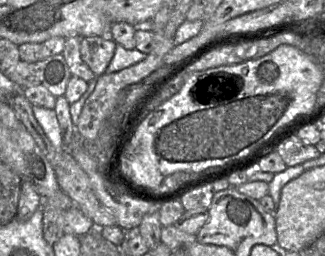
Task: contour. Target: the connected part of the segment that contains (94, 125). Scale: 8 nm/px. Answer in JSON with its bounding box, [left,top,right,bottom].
[76,30,175,140]

